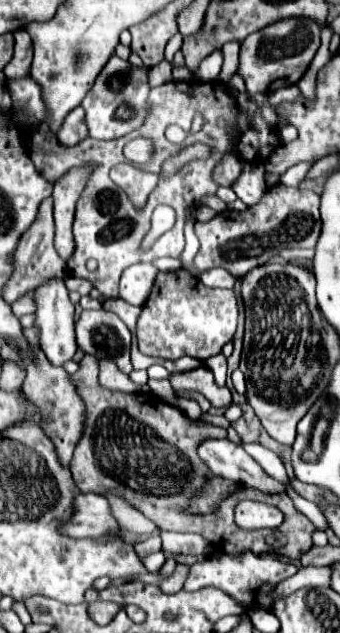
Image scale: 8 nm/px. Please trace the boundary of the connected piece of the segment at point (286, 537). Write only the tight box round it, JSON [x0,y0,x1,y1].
[71,355,317,559]

